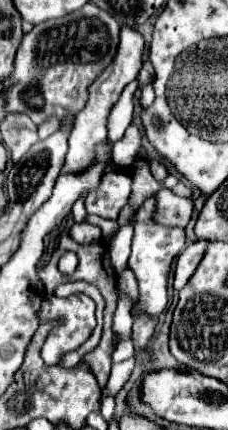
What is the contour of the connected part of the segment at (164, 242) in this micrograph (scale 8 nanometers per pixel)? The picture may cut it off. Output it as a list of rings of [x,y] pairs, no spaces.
[[[151,195],[151,197],[145,199],[145,207],[139,209],[129,221],[135,227],[129,267],[135,271],[135,277],[137,277],[137,283],[139,283],[139,293],[141,293],[141,299],[139,299],[139,305],[135,307],[135,313],[145,311],[147,315],[159,315],[167,307],[169,269],[171,269],[173,259],[185,247],[185,229],[157,223],[153,219],[155,211],[157,211],[157,199],[155,199],[155,195]]]

